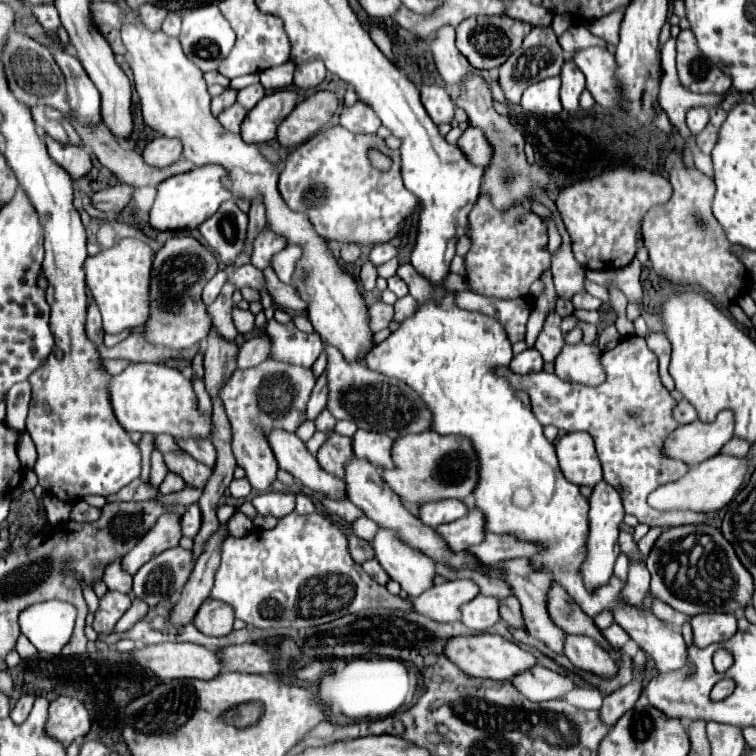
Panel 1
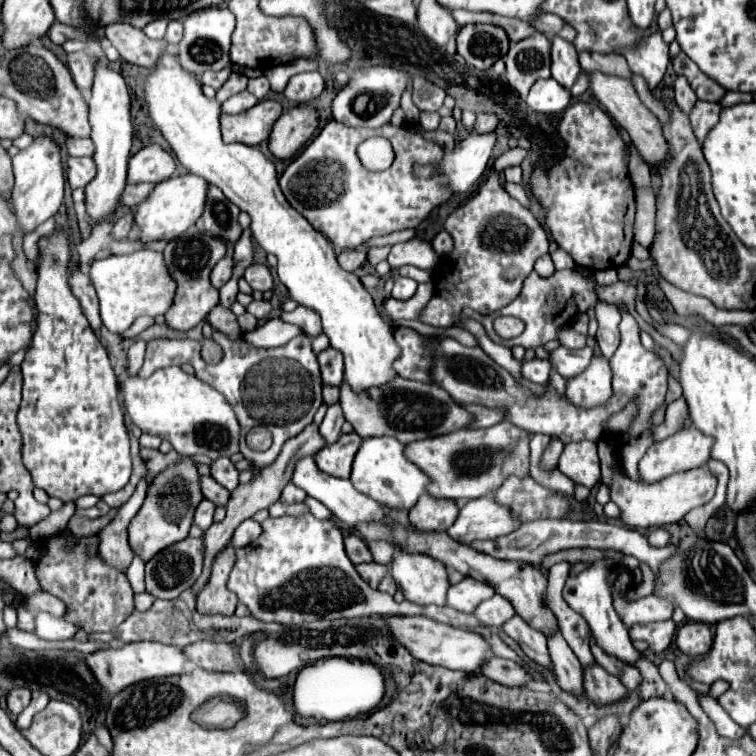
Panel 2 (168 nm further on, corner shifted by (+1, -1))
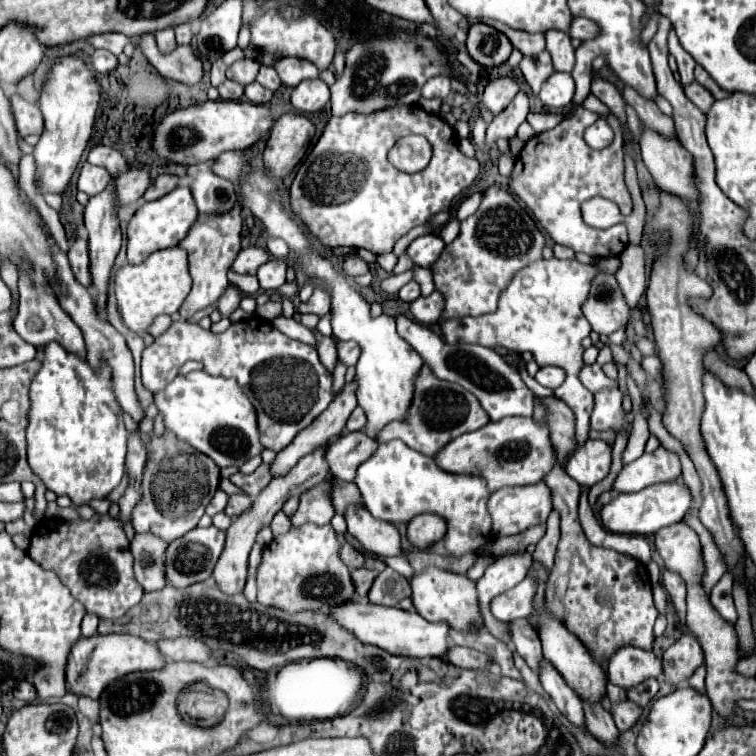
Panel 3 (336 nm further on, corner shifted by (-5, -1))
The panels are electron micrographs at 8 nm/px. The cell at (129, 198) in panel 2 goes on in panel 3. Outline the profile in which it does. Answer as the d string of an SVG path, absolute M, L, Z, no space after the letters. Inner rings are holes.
M161 174L153 180L153 186L147 188L147 192L143 194L143 200L157 200L161 196L165 196L169 190L177 188L181 184L181 178L175 174Z

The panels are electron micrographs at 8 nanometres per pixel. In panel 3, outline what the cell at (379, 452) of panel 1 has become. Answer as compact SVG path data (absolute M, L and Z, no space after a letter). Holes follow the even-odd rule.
M401 440L379 444L377 452L359 466L355 484L363 494L367 510L375 518L391 524L409 522L413 516L425 512L445 518L445 548L453 558L477 554L483 546L493 542L487 510L491 492L485 488L485 480L481 480L481 476L453 476L449 472L441 472L433 458L409 448Z

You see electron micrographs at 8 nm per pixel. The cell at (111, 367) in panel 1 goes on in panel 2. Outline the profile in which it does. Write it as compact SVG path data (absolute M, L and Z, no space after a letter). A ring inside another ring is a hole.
M133 342L131 348L127 350L127 374L135 376L141 366L143 366L143 356L145 356L145 342Z

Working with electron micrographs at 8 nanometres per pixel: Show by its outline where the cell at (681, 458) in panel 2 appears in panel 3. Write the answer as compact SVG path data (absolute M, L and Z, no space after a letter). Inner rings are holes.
M659 446L655 452L643 454L635 462L625 464L611 488L617 492L637 492L659 482L673 482L679 474L681 464L677 454Z

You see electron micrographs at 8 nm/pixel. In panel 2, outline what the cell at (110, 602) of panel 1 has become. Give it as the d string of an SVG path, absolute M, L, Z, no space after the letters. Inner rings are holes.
M53 536L45 542L39 542L41 558L35 562L41 588L61 598L69 608L65 618L69 622L81 622L87 634L113 632L133 612L133 590L127 582L127 576L99 560L97 540L97 536L79 538L73 552L65 552L65 538Z

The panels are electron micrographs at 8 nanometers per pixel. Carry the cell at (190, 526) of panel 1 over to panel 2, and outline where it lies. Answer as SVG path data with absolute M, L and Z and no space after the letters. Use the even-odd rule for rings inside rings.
M201 500L197 510L195 510L195 516L193 516L193 524L199 526L201 530L207 530L211 524L213 524L213 510L215 510L215 504L209 502L209 500Z

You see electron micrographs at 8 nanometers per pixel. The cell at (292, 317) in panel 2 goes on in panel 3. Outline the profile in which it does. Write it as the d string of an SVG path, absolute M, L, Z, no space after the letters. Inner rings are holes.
M315 288L313 296L311 296L305 304L299 304L299 306L297 306L297 310L299 310L301 314L313 312L313 314L325 316L325 314L329 312L329 308L331 308L329 300L331 300L331 296L329 296L329 292L325 292L325 288Z

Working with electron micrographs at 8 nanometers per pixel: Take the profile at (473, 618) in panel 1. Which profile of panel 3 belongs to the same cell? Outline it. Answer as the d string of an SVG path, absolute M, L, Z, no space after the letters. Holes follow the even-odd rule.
M527 576L521 584L491 600L491 614L507 622L529 618L533 614L533 592L537 592L537 578Z

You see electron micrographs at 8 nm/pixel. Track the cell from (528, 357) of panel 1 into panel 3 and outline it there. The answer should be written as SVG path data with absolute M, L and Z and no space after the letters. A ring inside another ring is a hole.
M545 366L535 374L535 380L545 388L555 390L565 382L565 372L561 372L561 368L557 366Z

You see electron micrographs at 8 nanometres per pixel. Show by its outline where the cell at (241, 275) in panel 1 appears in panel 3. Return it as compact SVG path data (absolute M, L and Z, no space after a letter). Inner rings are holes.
M271 258L269 262L265 262L259 272L259 284L263 290L277 290L279 286L285 284L285 272L287 272L287 260L279 260L279 258Z

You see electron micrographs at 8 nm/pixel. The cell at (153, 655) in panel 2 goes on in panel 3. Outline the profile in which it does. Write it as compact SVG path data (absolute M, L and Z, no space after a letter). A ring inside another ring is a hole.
M107 634L107 636L89 636L77 640L69 652L65 680L73 694L77 696L89 696L99 698L107 684L113 680L129 674L129 672L143 672L143 670L155 670L161 668L163 662L159 658L159 650L155 644L145 642L143 638L131 636L131 634Z

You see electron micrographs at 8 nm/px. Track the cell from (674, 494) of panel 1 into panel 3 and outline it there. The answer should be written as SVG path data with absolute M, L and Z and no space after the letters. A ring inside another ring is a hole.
M665 482L665 484L653 484L639 492L623 492L615 494L609 504L601 508L601 522L607 530L615 534L653 534L657 528L671 526L675 522L681 522L685 516L685 510L691 504L691 494L685 486L679 486L677 482Z

